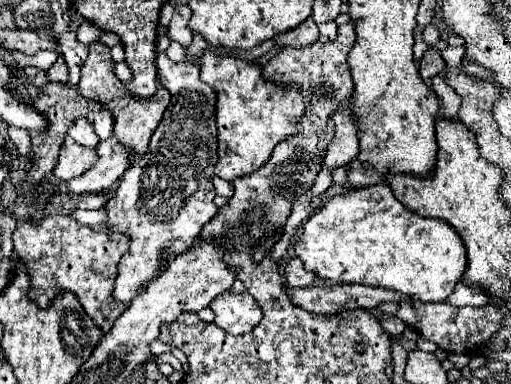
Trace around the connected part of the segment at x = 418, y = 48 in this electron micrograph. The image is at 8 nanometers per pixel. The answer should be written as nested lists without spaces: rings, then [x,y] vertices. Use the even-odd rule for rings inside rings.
[[[422,24],[416,26],[416,32],[414,32],[414,60],[418,62],[422,58],[422,54],[428,50],[428,44],[422,40]]]

